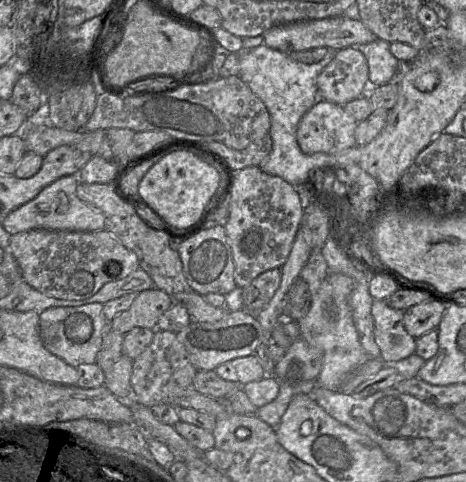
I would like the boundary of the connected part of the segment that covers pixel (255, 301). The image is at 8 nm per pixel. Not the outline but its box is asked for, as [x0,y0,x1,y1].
[242,268,281,318]

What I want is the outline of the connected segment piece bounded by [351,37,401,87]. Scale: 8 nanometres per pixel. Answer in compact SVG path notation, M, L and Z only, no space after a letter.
M377 37L370 43L351 47L359 50L366 57L370 87L380 86L396 79L401 62L391 53L390 43Z

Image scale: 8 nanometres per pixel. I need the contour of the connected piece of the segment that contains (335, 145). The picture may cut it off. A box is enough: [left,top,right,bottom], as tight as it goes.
[296,98,357,155]

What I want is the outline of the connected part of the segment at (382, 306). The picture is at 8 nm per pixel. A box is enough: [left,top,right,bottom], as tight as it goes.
[371,299,416,365]

